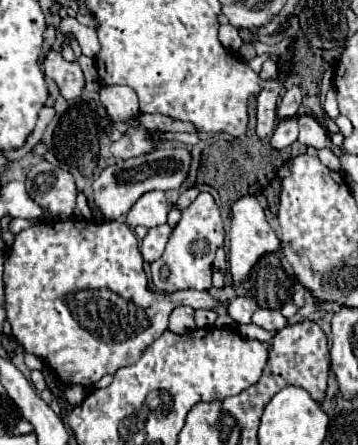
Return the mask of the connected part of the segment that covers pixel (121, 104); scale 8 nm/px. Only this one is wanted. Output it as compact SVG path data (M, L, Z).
M125 85L101 87L99 101L115 125L127 123L139 115L139 99L131 87Z

